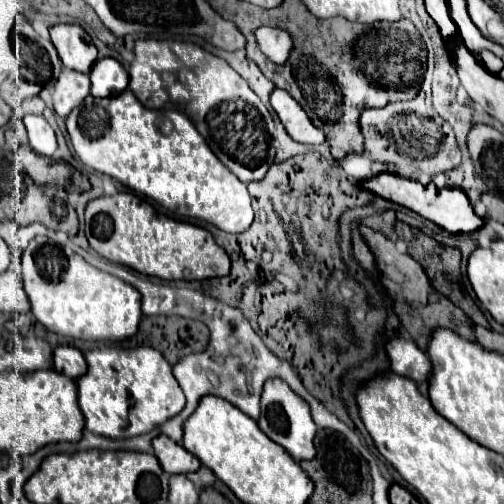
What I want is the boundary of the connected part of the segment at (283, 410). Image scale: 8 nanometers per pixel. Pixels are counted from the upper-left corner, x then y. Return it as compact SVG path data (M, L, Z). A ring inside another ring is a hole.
M271 379L265 383L263 395L261 395L261 419L259 419L261 431L271 437L275 443L285 447L285 451L299 463L299 461L311 461L315 457L315 445L313 437L317 433L317 427L311 419L307 403L299 399L281 379Z

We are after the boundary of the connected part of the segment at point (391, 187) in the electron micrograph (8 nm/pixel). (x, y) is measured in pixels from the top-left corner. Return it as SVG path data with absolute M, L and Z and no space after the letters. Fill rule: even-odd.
M379 173L379 175L371 177L371 179L361 181L359 187L365 189L365 191L371 191L373 195L379 195L379 197L383 197L387 201L403 205L403 207L415 211L417 215L437 223L439 227L451 231L451 233L471 233L471 231L475 231L475 229L479 229L483 225L483 219L475 215L467 195L461 189L437 189L433 183L421 185L417 181L405 179L405 177L395 175L395 173Z

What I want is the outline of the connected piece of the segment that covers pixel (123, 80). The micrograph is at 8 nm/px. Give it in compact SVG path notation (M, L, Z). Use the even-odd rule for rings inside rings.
M105 57L105 59L99 59L91 69L91 85L93 85L91 95L113 97L127 89L129 75L117 59Z

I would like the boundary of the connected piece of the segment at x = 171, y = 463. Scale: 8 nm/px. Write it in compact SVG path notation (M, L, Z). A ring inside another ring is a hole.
M167 435L155 437L153 447L155 447L155 455L161 467L171 475L173 473L193 473L201 467L201 461L195 455L185 451L185 447L181 447L179 443L167 439Z

